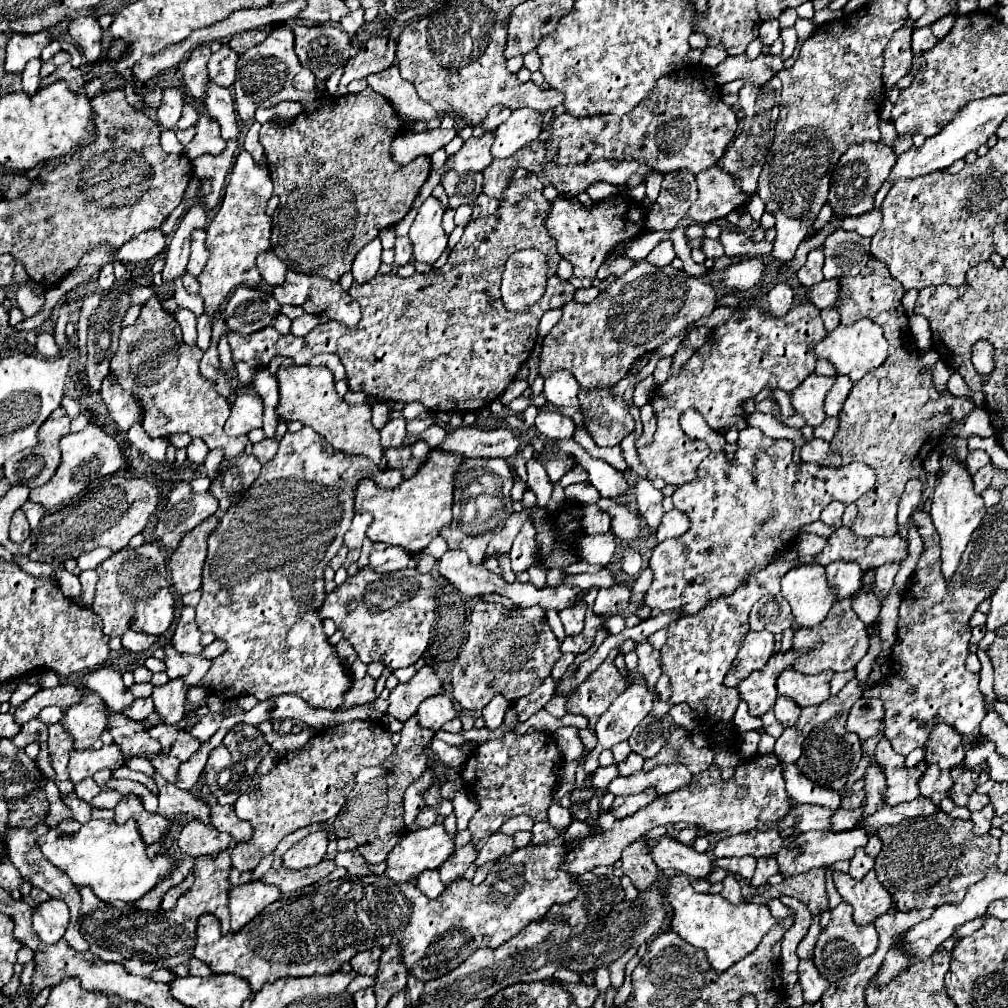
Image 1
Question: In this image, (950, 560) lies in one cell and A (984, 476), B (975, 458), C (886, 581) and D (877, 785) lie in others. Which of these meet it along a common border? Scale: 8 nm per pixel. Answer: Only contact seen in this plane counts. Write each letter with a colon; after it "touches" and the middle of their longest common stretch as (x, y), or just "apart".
A: touches (973, 487)
B: touches (966, 469)
C: apart
D: apart

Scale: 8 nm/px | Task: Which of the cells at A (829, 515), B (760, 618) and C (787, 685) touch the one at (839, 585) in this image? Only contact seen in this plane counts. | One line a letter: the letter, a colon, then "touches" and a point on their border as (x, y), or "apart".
A: apart
B: apart
C: apart

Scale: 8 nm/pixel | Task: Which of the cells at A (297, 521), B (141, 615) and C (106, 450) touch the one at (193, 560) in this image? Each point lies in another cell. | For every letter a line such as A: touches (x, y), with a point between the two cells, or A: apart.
A: touches (207, 550)
B: touches (169, 577)
C: apart

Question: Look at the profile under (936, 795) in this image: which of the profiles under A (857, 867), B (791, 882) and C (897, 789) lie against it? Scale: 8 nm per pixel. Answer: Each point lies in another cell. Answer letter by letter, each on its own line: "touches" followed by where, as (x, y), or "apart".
A: apart
B: apart
C: touches (918, 783)

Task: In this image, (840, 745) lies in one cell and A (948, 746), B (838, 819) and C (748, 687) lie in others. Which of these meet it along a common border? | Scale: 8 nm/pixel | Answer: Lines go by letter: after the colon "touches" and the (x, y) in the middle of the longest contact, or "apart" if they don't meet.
A: apart
B: apart
C: apart

